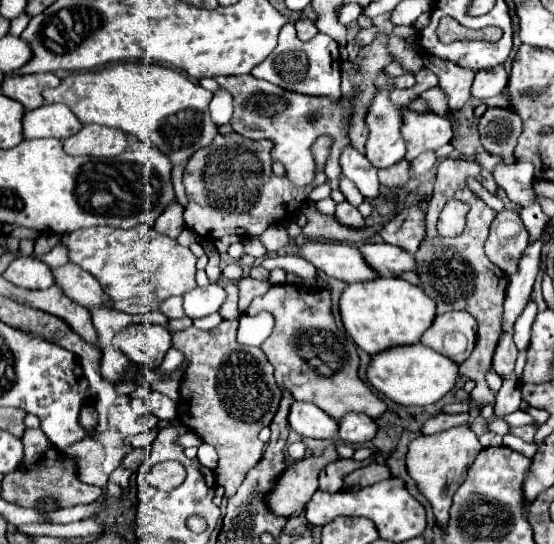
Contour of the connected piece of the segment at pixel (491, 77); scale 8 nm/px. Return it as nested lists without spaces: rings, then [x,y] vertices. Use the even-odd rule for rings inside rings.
[[[504,67],[478,71],[472,85],[472,95],[478,99],[488,99],[488,97],[500,95],[506,85],[508,85],[508,73]]]

